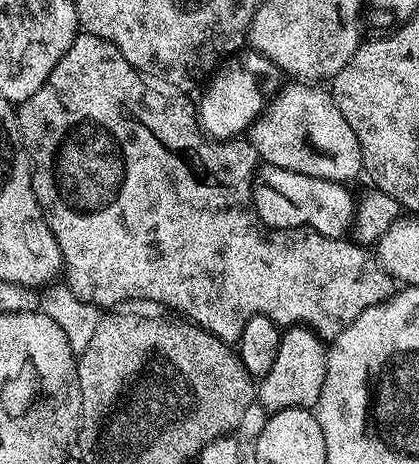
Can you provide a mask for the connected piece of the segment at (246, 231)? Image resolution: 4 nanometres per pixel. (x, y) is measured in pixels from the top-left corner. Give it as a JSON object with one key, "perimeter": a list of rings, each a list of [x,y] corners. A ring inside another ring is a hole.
{"perimeter":[[[79,33],[72,41],[68,53],[56,61],[56,69],[48,73],[48,81],[32,93],[22,103],[17,104],[18,132],[22,135],[22,144],[30,156],[32,170],[32,189],[36,201],[40,205],[42,215],[46,219],[48,229],[52,229],[52,237],[56,237],[56,245],[60,245],[64,282],[85,303],[92,303],[99,309],[110,309],[113,303],[121,299],[151,299],[154,303],[163,303],[171,307],[171,312],[185,317],[189,322],[210,331],[225,343],[237,344],[240,333],[244,333],[244,325],[257,315],[267,315],[279,328],[289,329],[296,326],[309,327],[319,339],[333,341],[340,332],[364,309],[372,309],[372,305],[380,305],[396,294],[395,280],[378,262],[375,252],[363,244],[349,238],[333,239],[324,237],[309,227],[293,227],[287,231],[276,231],[263,225],[252,210],[250,201],[250,185],[252,172],[256,167],[256,156],[253,147],[246,141],[219,141],[211,139],[202,129],[198,121],[195,104],[190,104],[191,96],[186,93],[170,93],[165,95],[161,86],[148,81],[147,76],[137,71],[104,37]]]}

